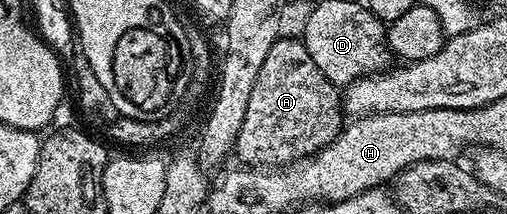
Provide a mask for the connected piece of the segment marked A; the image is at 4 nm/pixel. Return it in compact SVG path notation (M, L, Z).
M278 37L277 42L267 52L267 60L263 60L263 68L259 68L259 76L255 80L255 88L251 88L251 100L247 100L247 116L243 116L243 128L239 128L235 143L235 154L242 158L249 168L288 168L294 162L301 162L327 148L343 129L343 98L338 87L319 72L319 64L311 60L309 51L300 37Z

